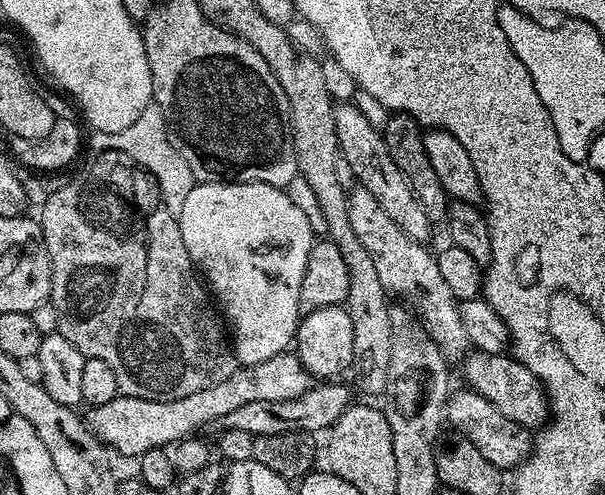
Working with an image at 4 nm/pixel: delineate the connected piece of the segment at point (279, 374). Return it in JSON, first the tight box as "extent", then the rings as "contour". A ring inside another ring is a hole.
{"extent":[86,352,313,458],"contour":[[[286,352],[266,359],[265,362],[246,364],[208,389],[173,400],[147,400],[136,396],[116,396],[111,402],[90,407],[86,414],[88,428],[106,447],[138,458],[145,450],[168,447],[213,421],[222,421],[230,411],[250,402],[291,401],[312,387],[313,378],[300,362],[296,353]]]}

